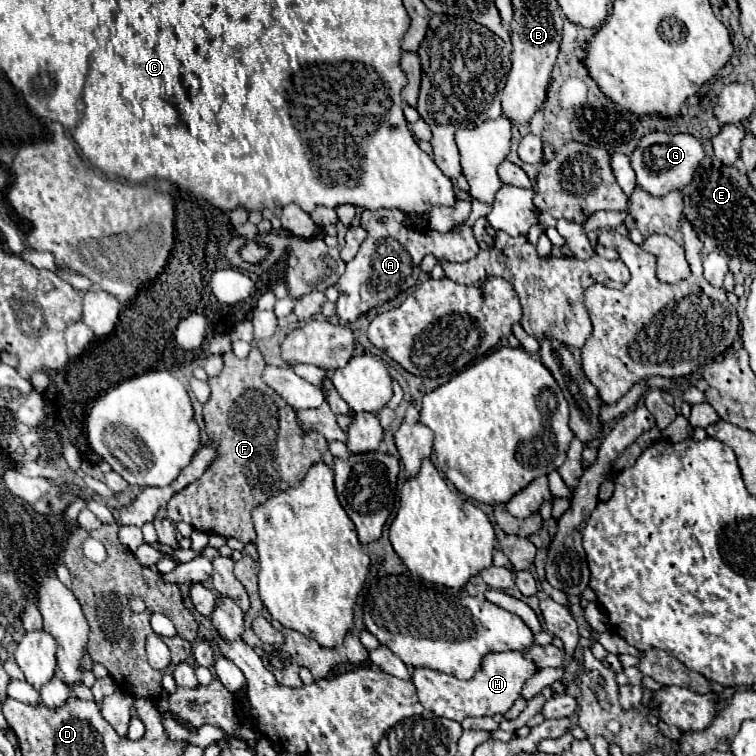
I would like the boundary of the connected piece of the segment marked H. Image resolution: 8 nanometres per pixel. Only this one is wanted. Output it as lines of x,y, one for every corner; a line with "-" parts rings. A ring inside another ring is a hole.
498,652
498,654
488,654
488,658
484,658
482,662
482,668
468,682
442,674
438,670
428,670
428,668
414,668
412,682
426,710
434,712
436,716
462,722
468,716
504,714
506,710
510,710
514,700
520,696
524,682
532,678
534,674
536,674
536,666
532,666
532,662
528,662
528,658
524,658
522,654

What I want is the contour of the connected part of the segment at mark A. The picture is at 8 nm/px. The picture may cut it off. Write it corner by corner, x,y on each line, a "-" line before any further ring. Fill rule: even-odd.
364,210
360,226
368,236
362,242
358,254
346,264
346,272
336,284
340,292
336,314
342,322
354,322
368,310
382,306
400,292
412,288
418,282
420,262
426,254
436,256
440,262
468,262
480,252
470,226
458,234
440,234
434,230
420,232
416,228
408,228
406,214
400,210

